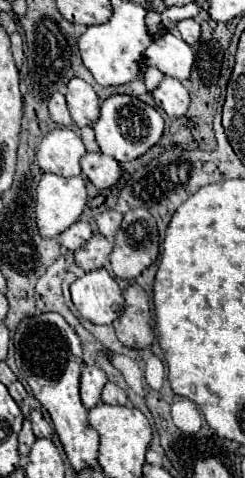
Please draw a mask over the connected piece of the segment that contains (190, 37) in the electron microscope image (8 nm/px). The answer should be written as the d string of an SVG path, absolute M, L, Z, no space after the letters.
M185 19L185 21L177 23L177 31L181 33L183 41L189 45L195 45L199 41L199 35L201 35L201 27L195 19Z

